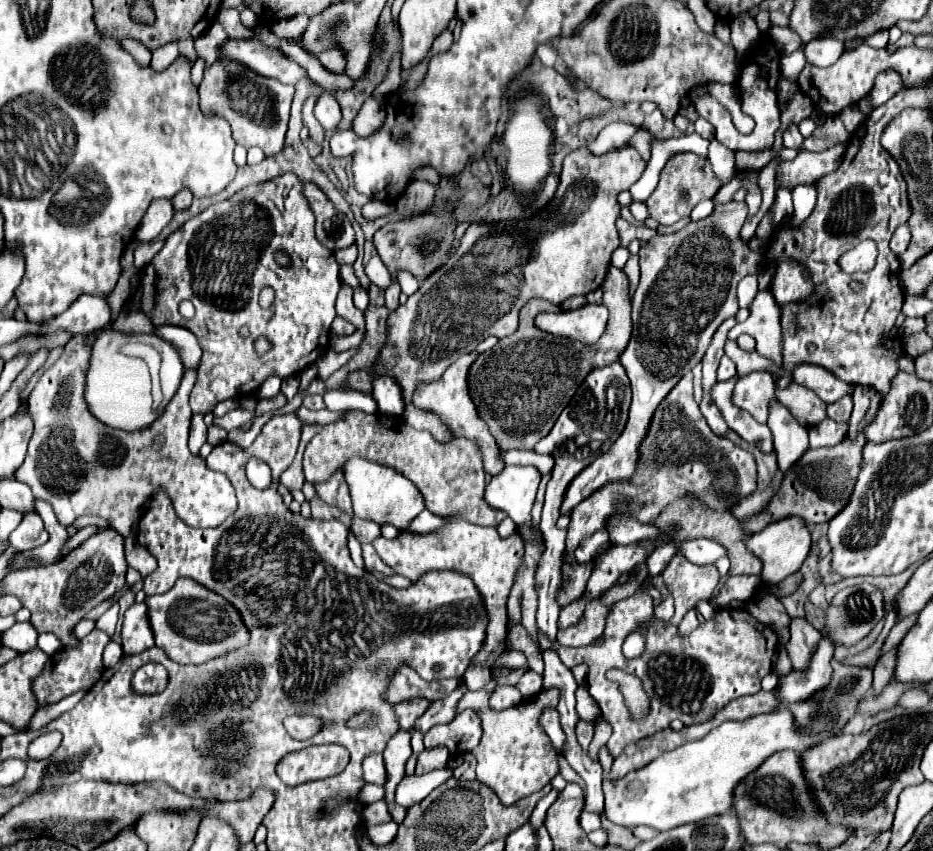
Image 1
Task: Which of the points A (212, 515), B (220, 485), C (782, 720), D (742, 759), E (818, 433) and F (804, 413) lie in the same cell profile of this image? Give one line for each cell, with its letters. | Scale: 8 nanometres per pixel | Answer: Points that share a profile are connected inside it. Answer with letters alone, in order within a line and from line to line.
A B
C D
E
F

